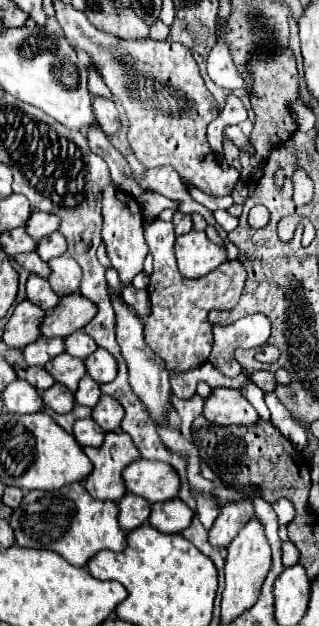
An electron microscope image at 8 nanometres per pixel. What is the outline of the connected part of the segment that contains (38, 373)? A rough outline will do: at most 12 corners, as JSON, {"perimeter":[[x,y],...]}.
{"perimeter":[[27,367],[23,379],[45,391],[55,379],[43,367]]}

